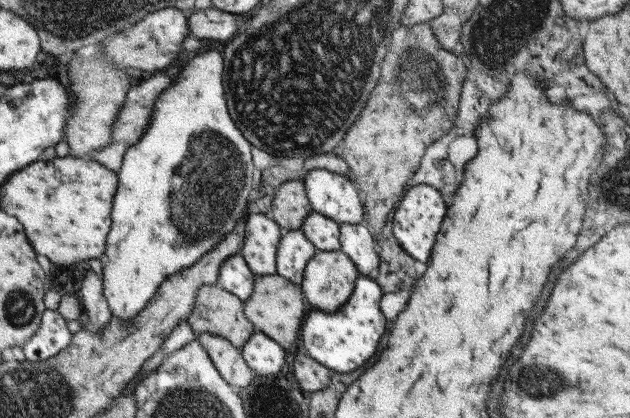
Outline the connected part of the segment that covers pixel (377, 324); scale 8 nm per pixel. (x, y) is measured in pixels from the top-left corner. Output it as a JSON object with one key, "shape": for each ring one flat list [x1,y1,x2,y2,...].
{"shape":[[359,275,356,279,354,290,352,290,352,294,348,298,349,302,346,302,341,310,330,315,315,310,315,308,310,310,308,318,300,326,300,331,302,331,300,337,302,337,302,342,304,342,306,350,308,350,308,354,316,362,336,373,349,373,362,367,362,364,366,364,376,354,378,342,386,332,386,318,380,307,382,296,382,287,376,283,373,276]]}

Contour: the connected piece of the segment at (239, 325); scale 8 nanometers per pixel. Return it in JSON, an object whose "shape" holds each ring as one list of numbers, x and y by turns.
{"shape":[[204,285,196,292,196,303,187,321,196,336,207,333,230,341,236,348,241,348,251,340,256,329,245,316,241,298,220,288,218,285]]}

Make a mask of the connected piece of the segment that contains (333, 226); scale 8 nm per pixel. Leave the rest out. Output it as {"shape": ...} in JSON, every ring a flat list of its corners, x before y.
{"shape":[[310,212,300,230,317,250,341,250,339,224,323,214]]}

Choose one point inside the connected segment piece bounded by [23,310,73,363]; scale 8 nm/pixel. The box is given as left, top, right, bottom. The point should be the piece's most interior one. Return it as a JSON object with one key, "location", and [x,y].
{"location":[53,336]}

